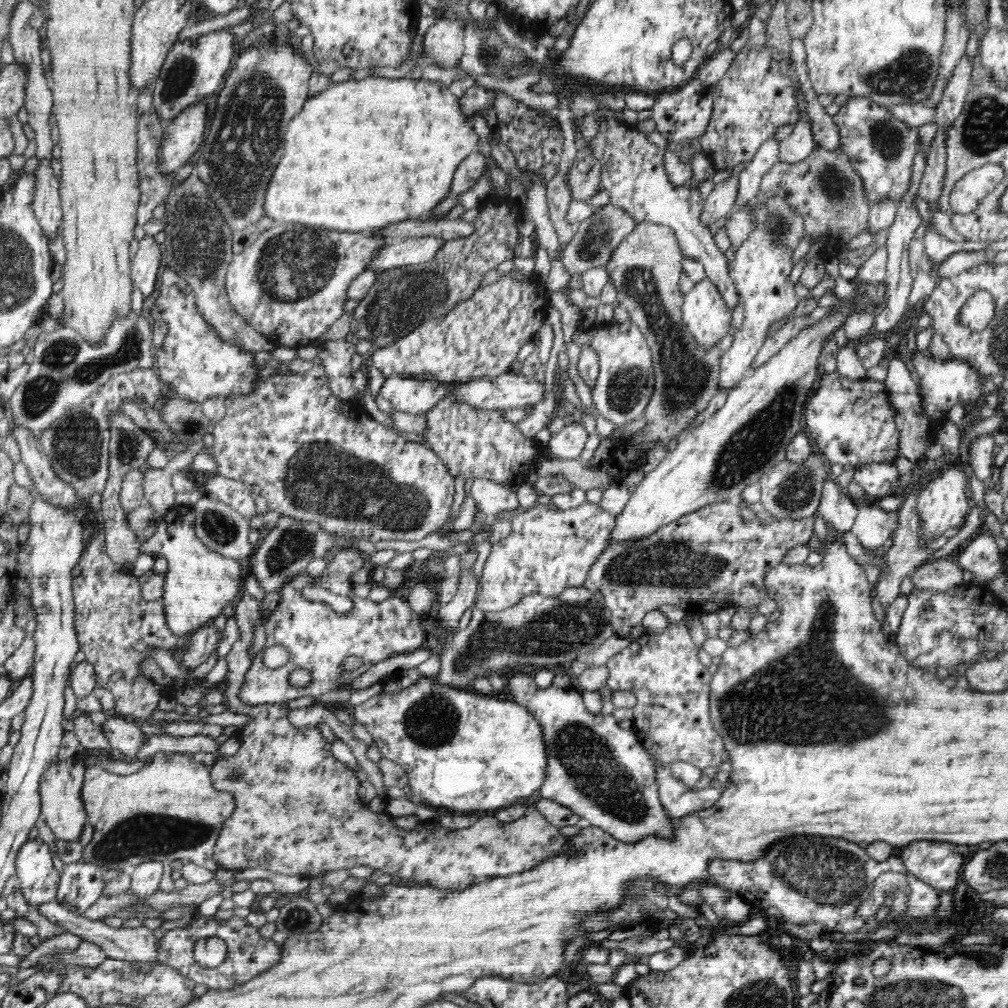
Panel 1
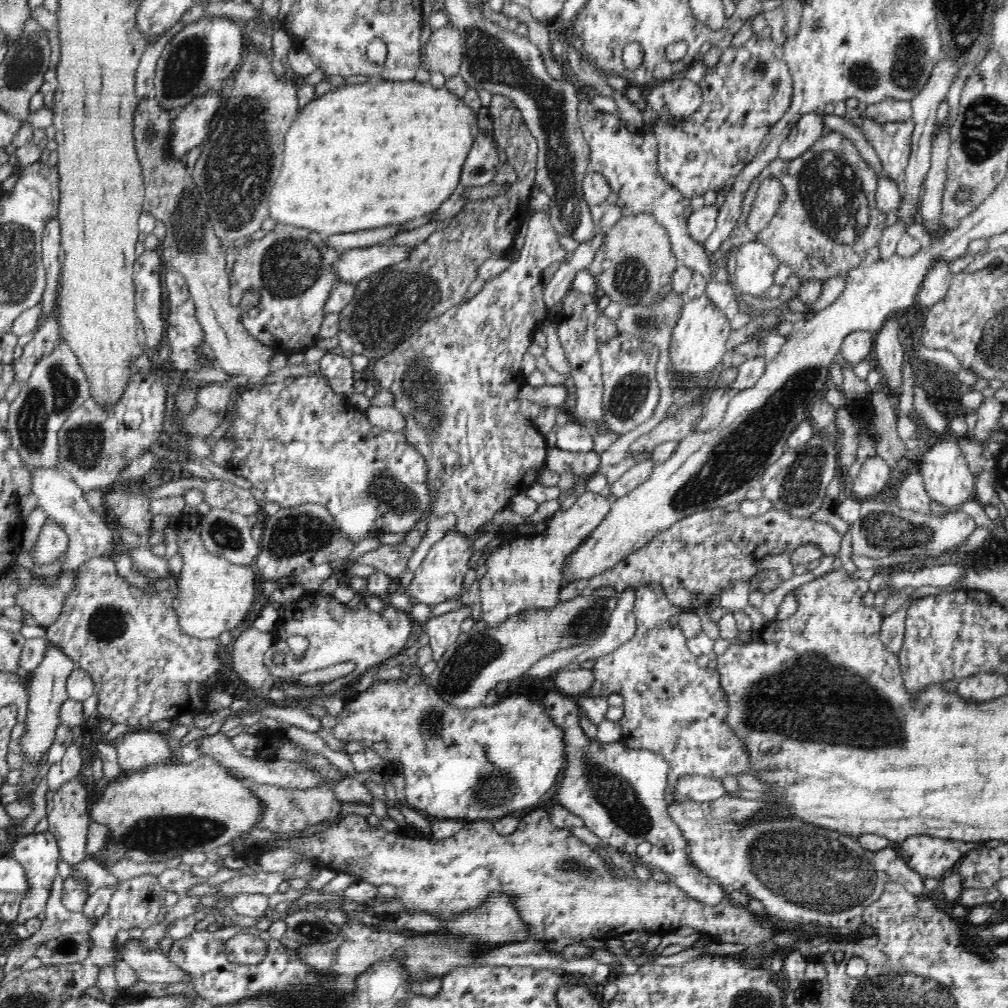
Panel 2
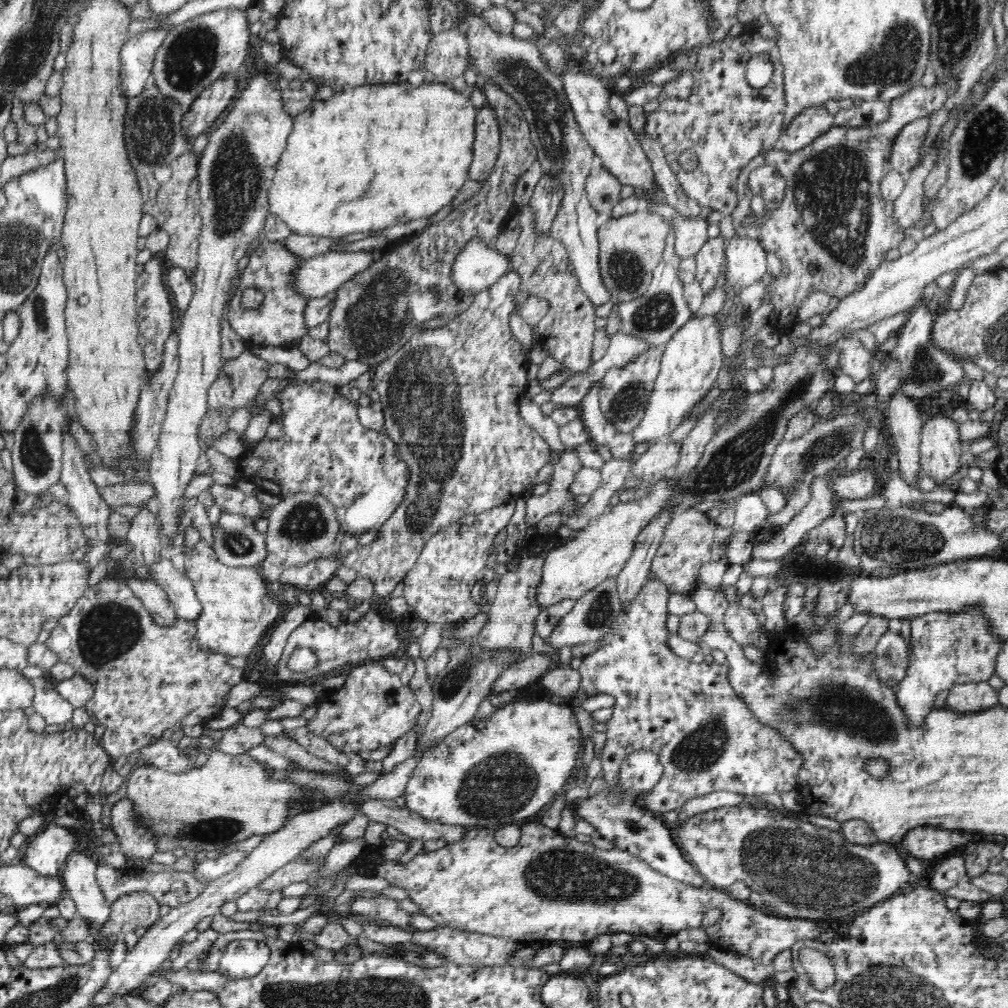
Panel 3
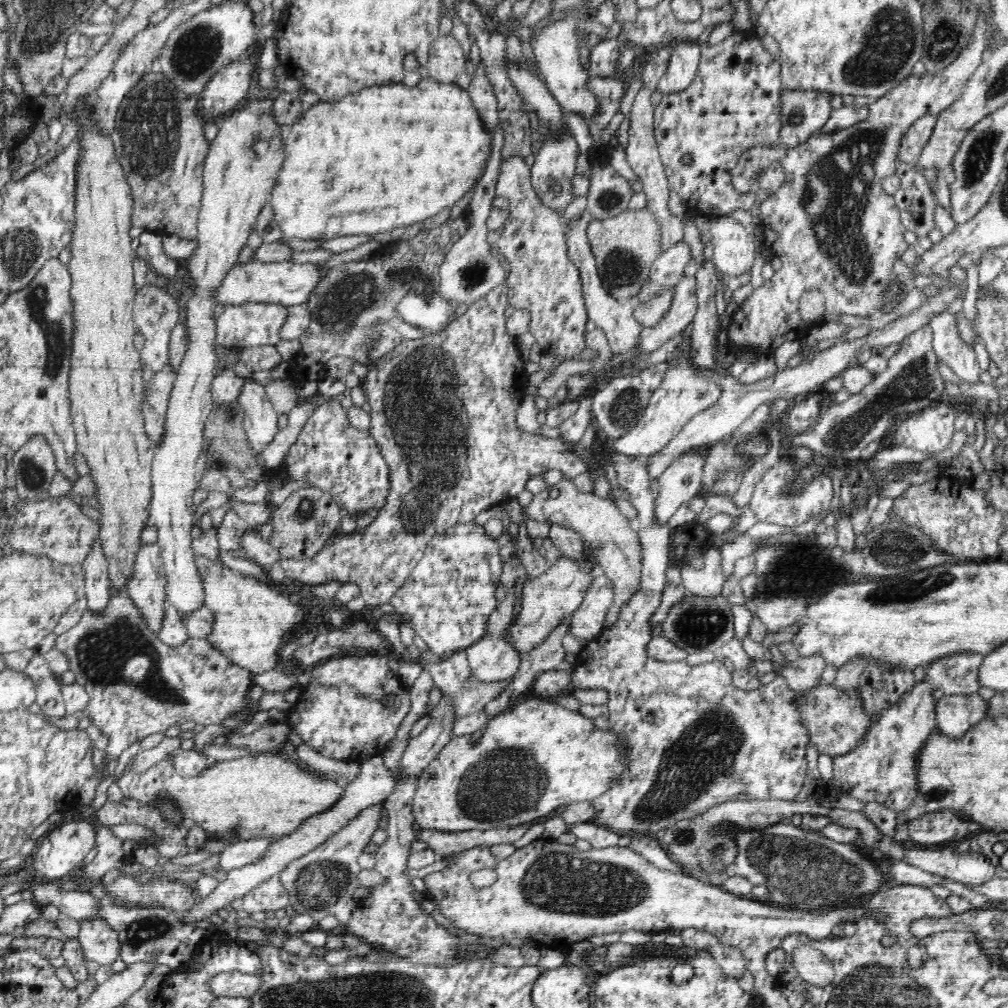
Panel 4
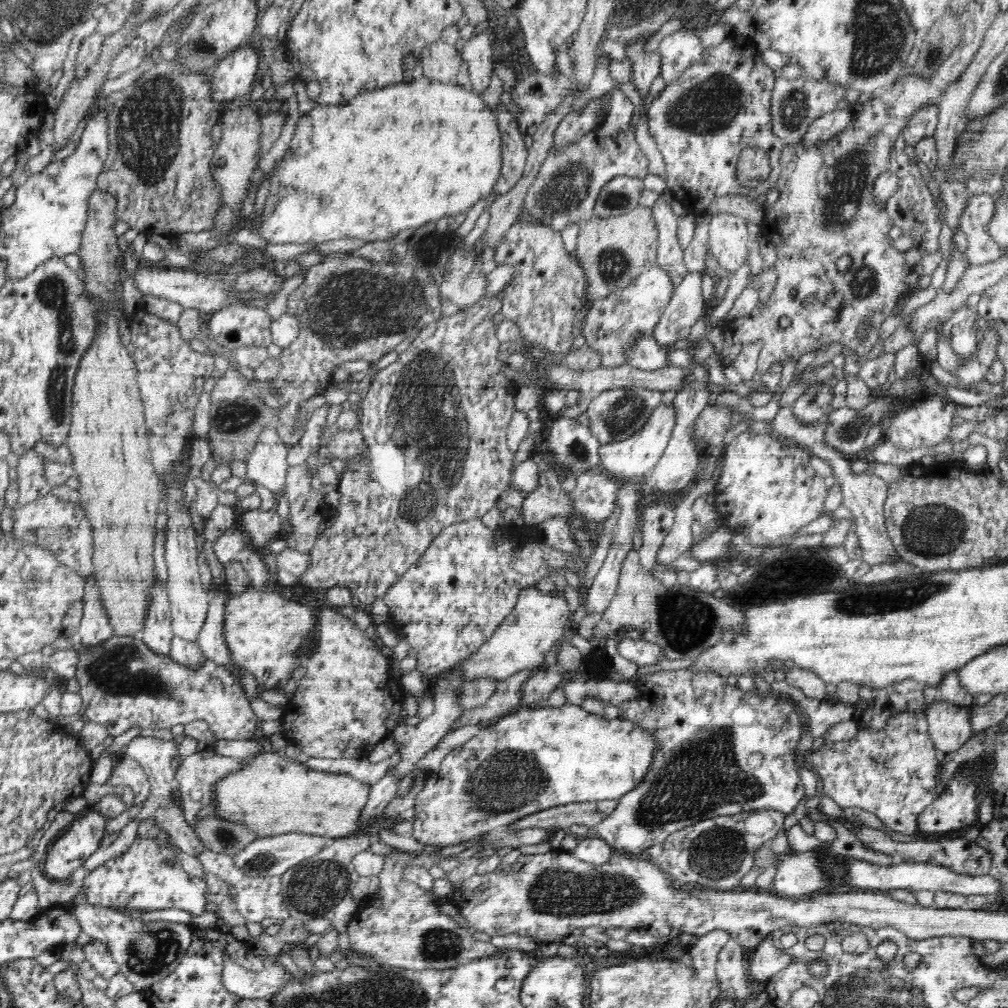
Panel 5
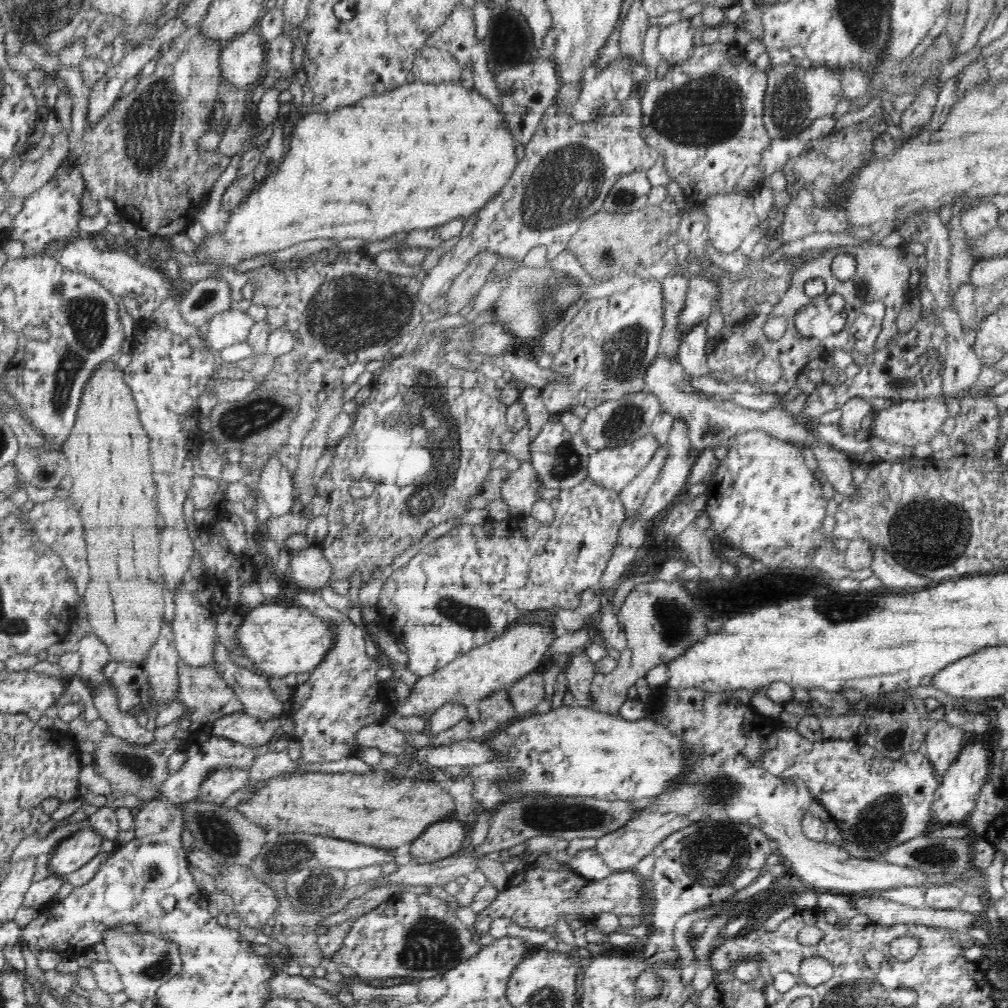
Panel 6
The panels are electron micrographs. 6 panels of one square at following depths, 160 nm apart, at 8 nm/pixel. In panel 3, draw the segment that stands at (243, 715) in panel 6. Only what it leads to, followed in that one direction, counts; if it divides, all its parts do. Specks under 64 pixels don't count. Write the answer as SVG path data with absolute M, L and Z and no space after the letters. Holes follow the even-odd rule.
M104 577L93 588L86 588L84 596L76 602L74 608L70 610L66 616L62 616L58 621L57 627L50 632L49 638L46 640L45 645L58 656L58 660L68 662L75 668L75 674L83 676L90 685L94 686L94 694L92 699L85 705L86 711L90 716L94 716L98 720L99 725L104 725L106 728L104 736L99 740L102 749L108 754L111 761L114 761L120 756L129 756L134 751L140 750L150 742L154 742L163 736L163 732L168 729L174 729L176 725L196 726L207 724L208 719L211 719L215 714L222 711L226 706L229 699L229 693L233 686L243 682L244 669L236 668L228 664L228 656L212 649L206 649L198 645L196 638L196 627L194 623L176 618L172 626L164 628L158 626L151 617L151 614L146 610L144 603L130 590L126 583L117 582L116 579Z

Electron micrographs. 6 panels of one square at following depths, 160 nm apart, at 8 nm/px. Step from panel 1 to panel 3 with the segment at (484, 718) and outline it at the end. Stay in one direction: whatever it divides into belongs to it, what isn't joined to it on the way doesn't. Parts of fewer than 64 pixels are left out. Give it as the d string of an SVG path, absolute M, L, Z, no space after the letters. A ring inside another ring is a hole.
M370 661L346 670L346 682L340 690L326 692L315 703L316 716L308 720L308 730L318 737L325 738L339 752L368 752L393 744L410 732L417 723L421 706L410 686L402 684L399 674L391 673L378 661ZM519 697L498 708L486 719L478 720L473 718L471 722L460 726L456 731L444 738L442 742L437 742L428 753L425 753L425 756L418 761L418 767L412 772L412 778L408 780L408 784L406 784L404 792L402 792L405 806L412 812L417 812L426 820L437 821L441 824L461 825L464 828L487 828L496 832L507 825L521 825L528 818L536 816L546 804L552 804L556 796L566 788L568 780L574 777L574 770L578 766L578 756L580 756L580 750L582 750L582 742L584 742L582 737L580 737L580 732L574 711L567 708L564 704L547 700L528 701Z

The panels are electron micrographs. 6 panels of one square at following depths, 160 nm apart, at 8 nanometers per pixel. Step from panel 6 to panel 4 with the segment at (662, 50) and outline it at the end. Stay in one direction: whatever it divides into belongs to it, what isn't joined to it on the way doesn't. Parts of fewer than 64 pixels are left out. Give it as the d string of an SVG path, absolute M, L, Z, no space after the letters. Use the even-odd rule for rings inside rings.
M696 42L670 44L670 62L657 88L663 94L686 90L697 73L700 56L701 50Z

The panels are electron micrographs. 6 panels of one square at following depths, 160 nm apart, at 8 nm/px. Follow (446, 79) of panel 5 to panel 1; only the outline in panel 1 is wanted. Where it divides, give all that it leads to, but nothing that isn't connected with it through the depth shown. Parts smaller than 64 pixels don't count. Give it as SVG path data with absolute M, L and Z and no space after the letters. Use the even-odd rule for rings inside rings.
M440 15L423 36L425 52L431 54L441 68L458 67L465 49L463 32L460 20Z

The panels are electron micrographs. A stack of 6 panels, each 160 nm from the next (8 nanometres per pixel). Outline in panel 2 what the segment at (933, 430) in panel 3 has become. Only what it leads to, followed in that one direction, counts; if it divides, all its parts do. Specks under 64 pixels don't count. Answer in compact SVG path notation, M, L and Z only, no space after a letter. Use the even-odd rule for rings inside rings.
M940 435L936 444L928 447L928 450L917 460L918 469L924 479L924 487L930 499L942 504L942 506L958 506L976 497L976 477L970 473L968 463L958 443L950 435Z

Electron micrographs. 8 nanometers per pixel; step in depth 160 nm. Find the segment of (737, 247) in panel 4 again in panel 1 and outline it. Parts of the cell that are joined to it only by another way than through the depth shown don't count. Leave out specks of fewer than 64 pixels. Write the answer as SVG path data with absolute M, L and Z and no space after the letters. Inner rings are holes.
M779 195L772 197L768 203L750 202L742 211L753 218L755 230L749 238L735 250L734 268L731 278L736 284L739 298L744 301L745 319L733 335L730 349L721 357L718 388L733 389L738 382L751 373L749 367L764 346L770 325L776 320L790 314L800 299L794 292L794 285L789 280L793 269L792 253L804 238L804 217L796 213L790 204Z

